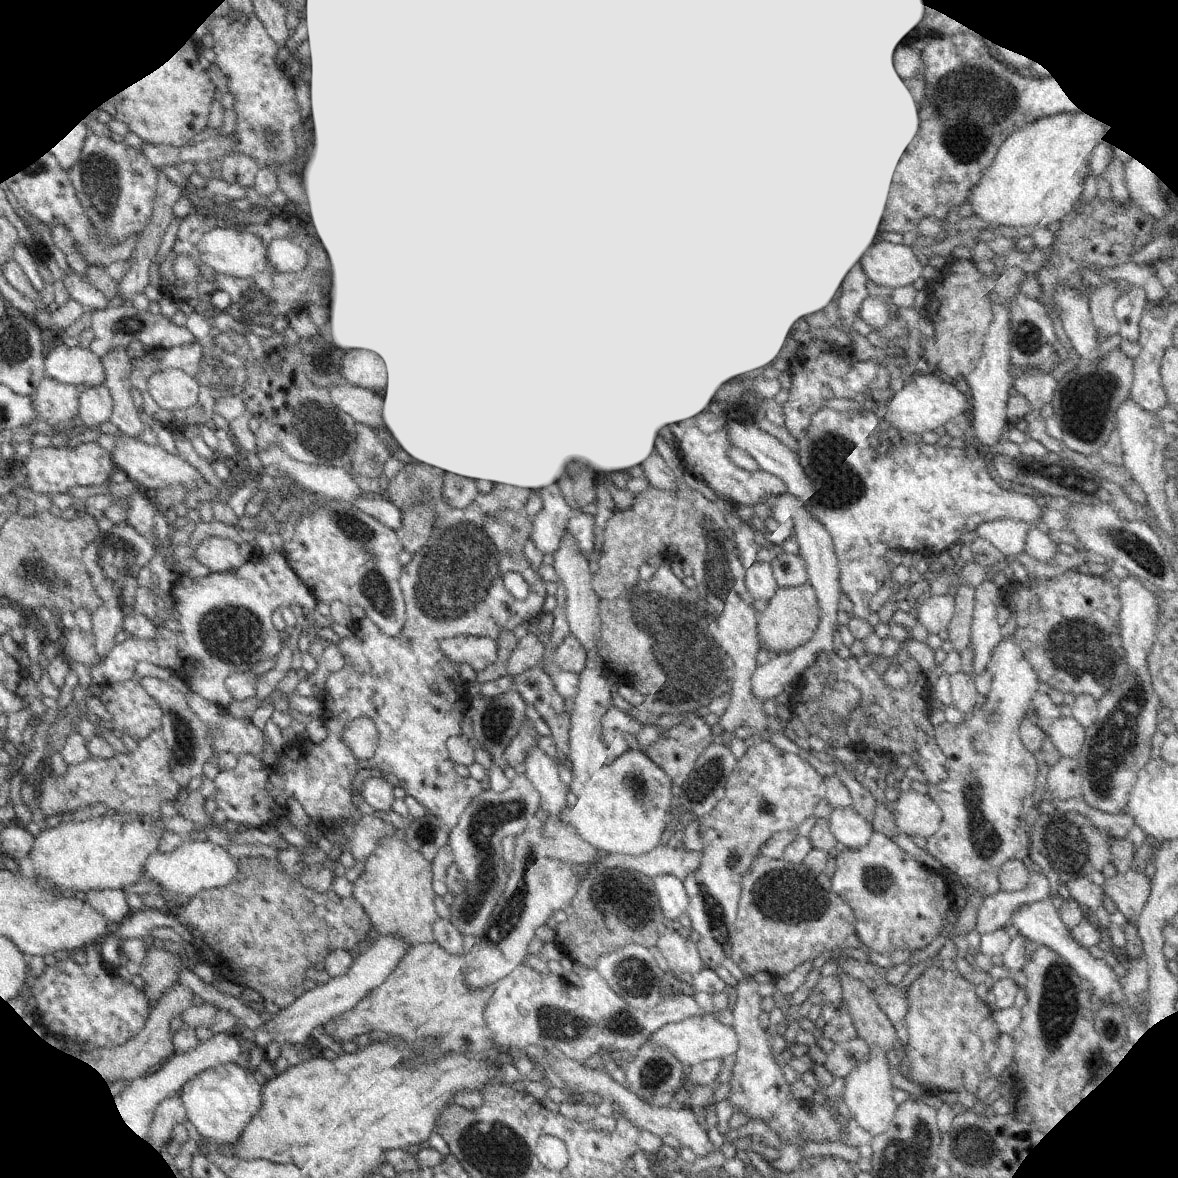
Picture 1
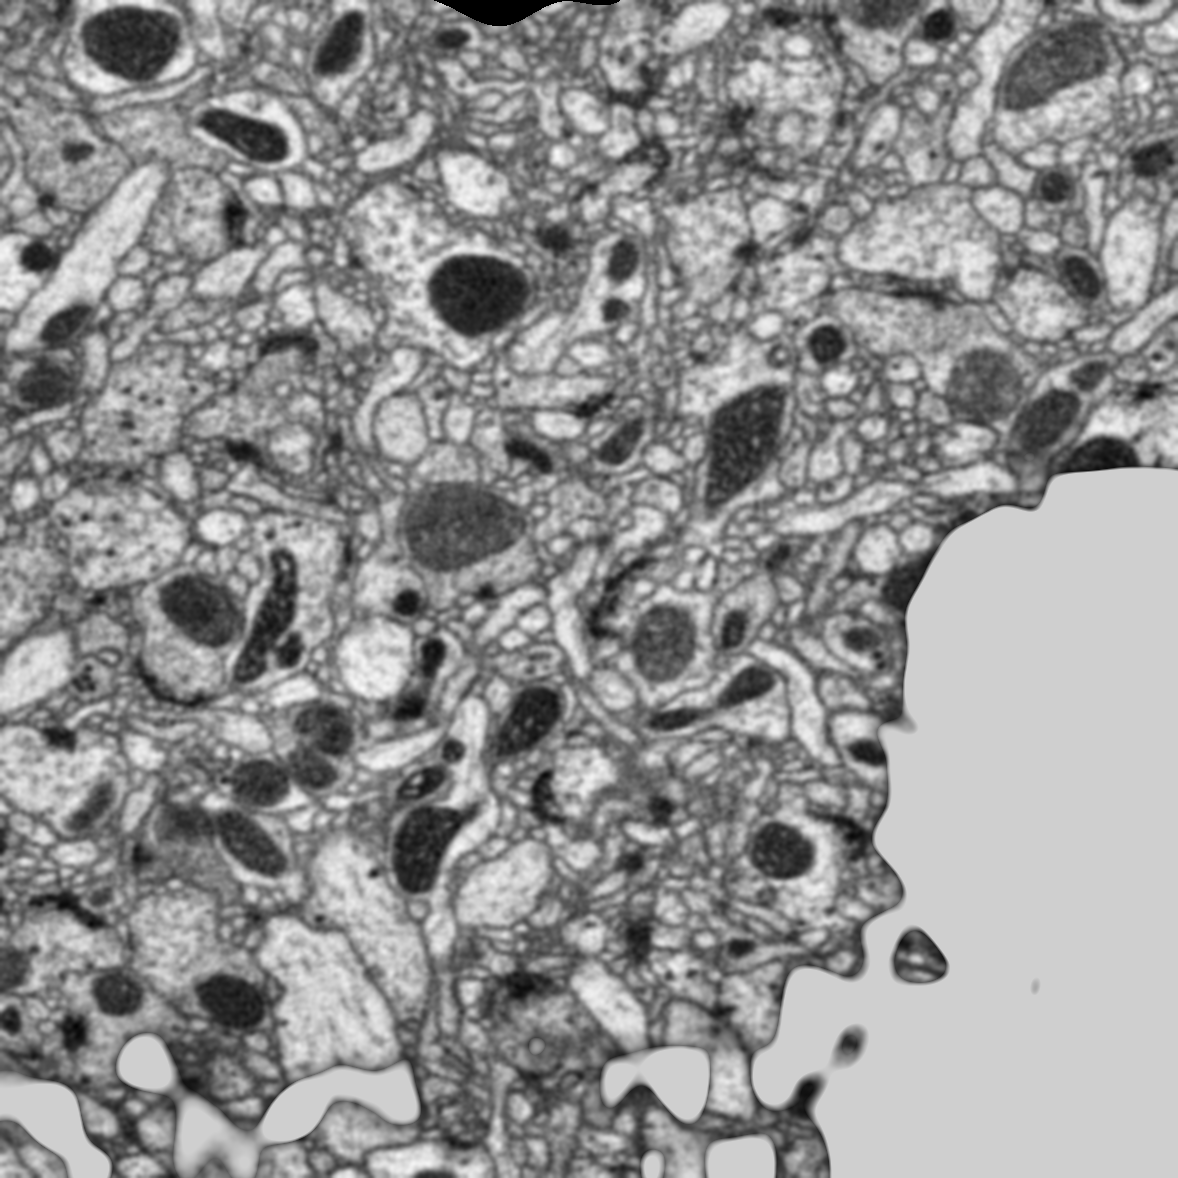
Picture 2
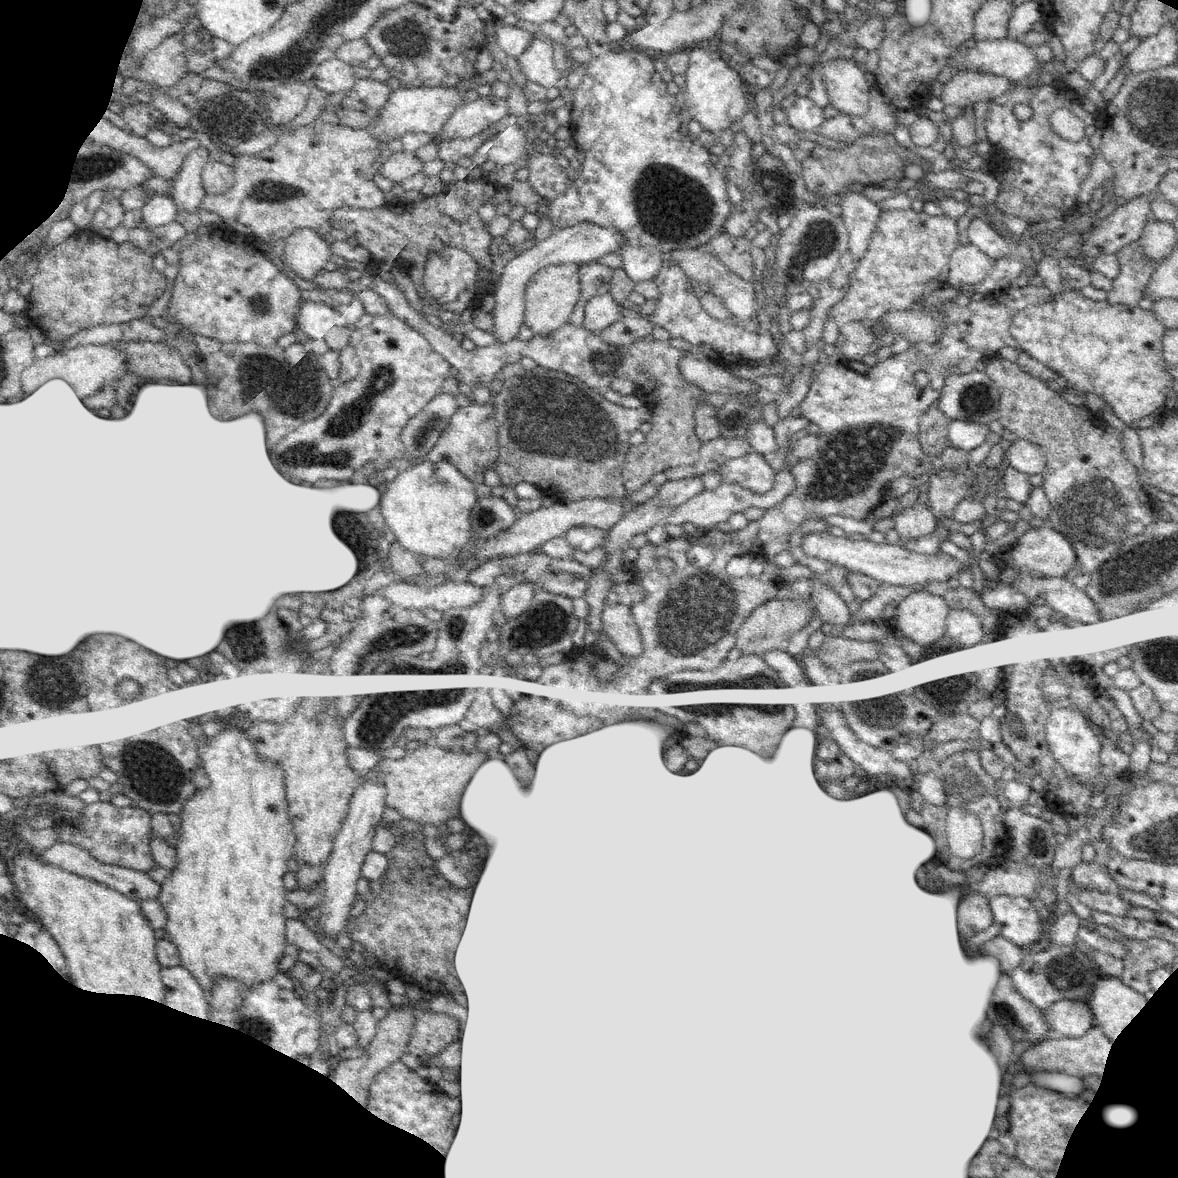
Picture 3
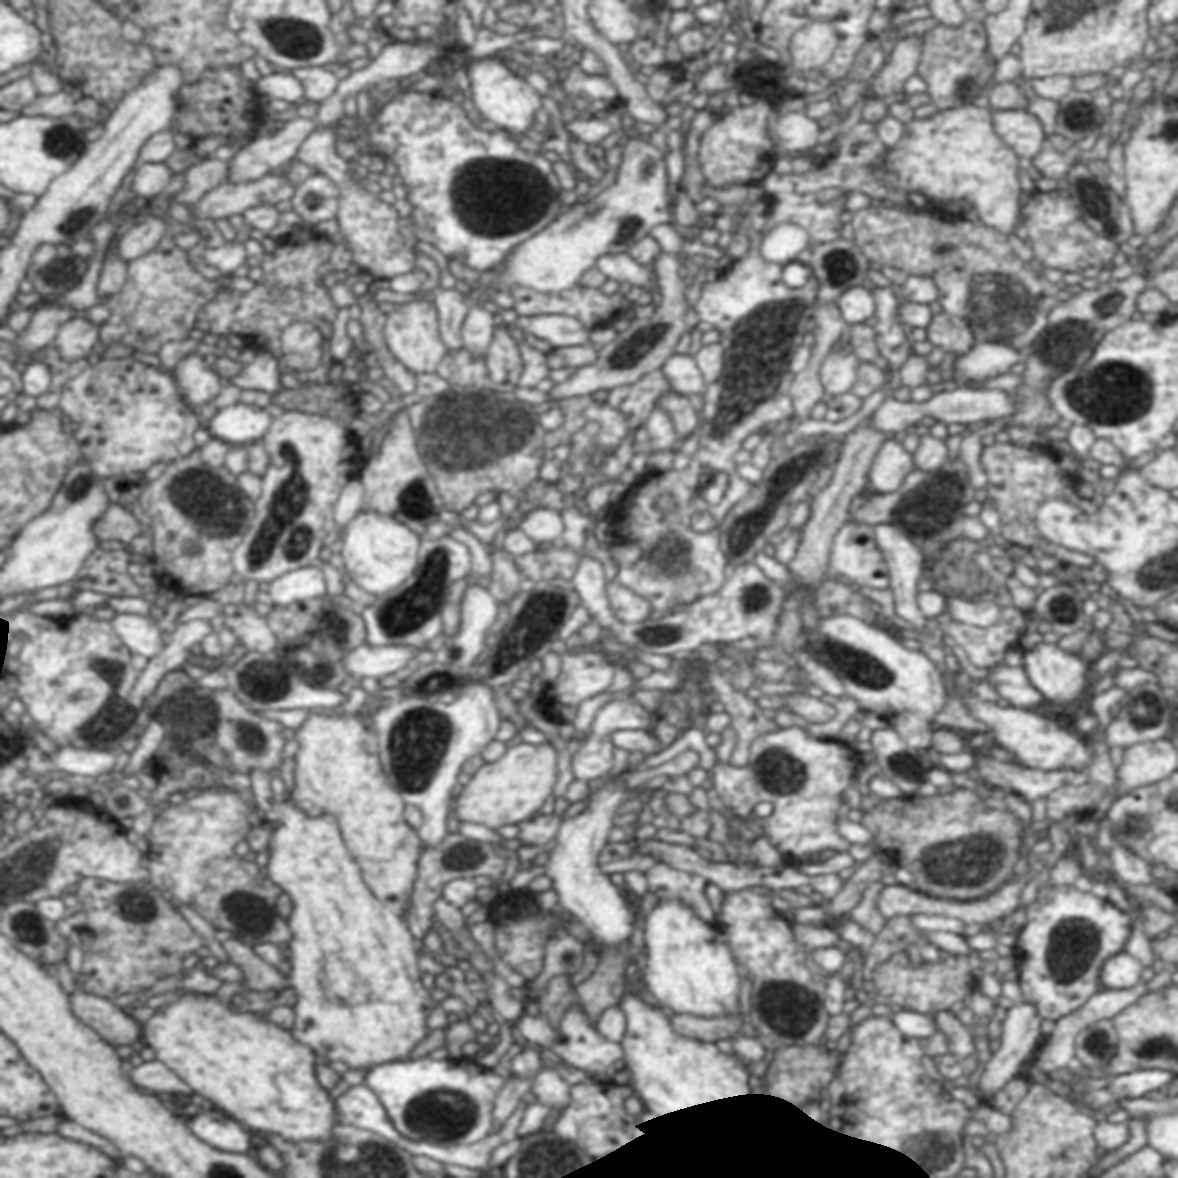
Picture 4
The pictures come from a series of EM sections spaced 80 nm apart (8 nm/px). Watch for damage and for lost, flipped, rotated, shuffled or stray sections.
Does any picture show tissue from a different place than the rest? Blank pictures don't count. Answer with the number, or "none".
none

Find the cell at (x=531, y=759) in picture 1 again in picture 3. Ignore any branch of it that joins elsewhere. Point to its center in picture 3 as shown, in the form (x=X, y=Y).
(x=441, y=599)

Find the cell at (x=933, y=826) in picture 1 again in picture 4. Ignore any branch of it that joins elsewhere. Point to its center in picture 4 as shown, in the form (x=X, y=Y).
(x=198, y=384)

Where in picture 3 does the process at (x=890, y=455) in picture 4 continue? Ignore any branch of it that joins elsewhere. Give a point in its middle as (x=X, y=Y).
(x=922, y=619)

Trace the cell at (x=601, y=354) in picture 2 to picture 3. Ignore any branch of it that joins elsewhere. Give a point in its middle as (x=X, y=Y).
(x=699, y=267)

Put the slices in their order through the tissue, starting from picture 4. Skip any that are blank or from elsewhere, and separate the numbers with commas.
4, 2, 3, 1

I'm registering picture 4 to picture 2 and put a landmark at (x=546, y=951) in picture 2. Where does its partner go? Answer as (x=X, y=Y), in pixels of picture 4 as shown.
(x=542, y=860)

